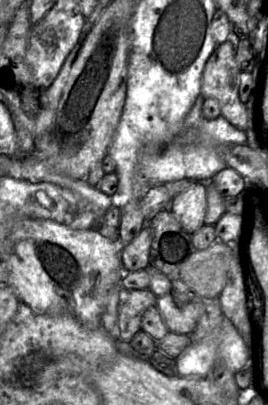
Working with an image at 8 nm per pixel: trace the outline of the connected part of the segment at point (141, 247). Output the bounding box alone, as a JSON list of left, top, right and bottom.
[120,225,152,273]

